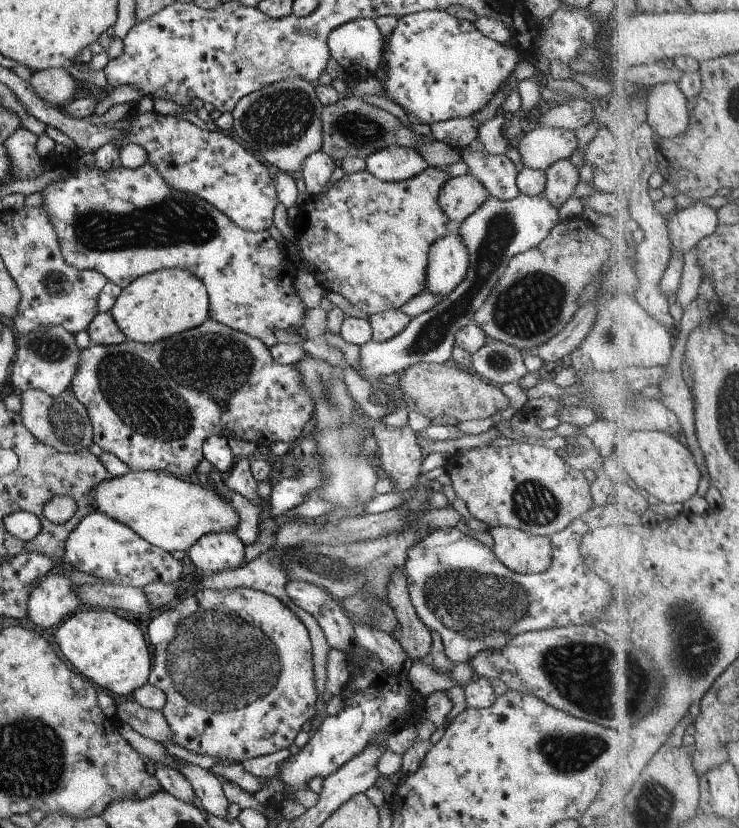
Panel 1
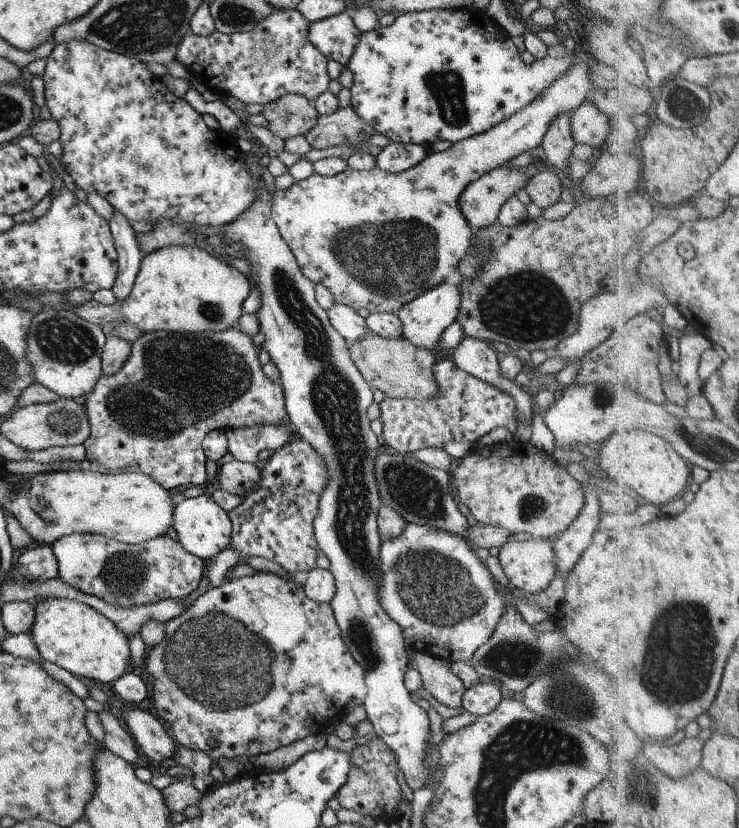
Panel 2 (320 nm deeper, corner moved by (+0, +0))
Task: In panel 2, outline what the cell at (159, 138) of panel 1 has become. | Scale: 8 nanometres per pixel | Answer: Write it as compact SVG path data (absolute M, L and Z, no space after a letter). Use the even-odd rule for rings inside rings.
M71 40L71 42L56 44L45 59L45 70L42 75L45 88L45 104L49 109L49 113L51 113L51 119L59 124L60 134L58 139L61 142L59 164L71 177L77 188L81 188L86 193L95 192L95 194L100 194L101 198L105 198L112 208L119 210L119 213L123 214L127 221L131 220L131 222L165 218L171 223L181 225L223 227L235 221L235 218L238 218L239 214L244 213L252 204L257 176L249 173L244 166L244 160L237 149L235 138L227 137L227 134L223 132L207 129L207 126L203 123L202 116L193 110L183 97L179 99L169 88L165 88L166 86L161 84L159 77L153 77L151 72L147 70L145 63L135 61L135 58L95 48L95 46L91 46L89 42L83 42L83 40Z

